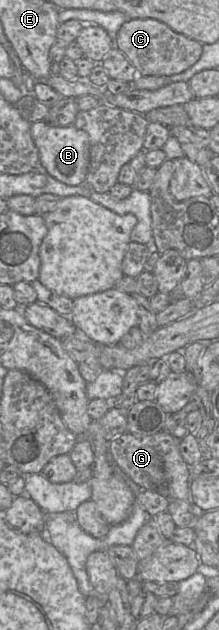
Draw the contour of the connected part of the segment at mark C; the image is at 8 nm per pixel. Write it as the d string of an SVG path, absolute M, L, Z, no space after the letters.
M130 19L124 23L114 41L118 48L137 69L138 76L172 76L184 72L201 57L203 44L176 33L166 24L155 19Z

